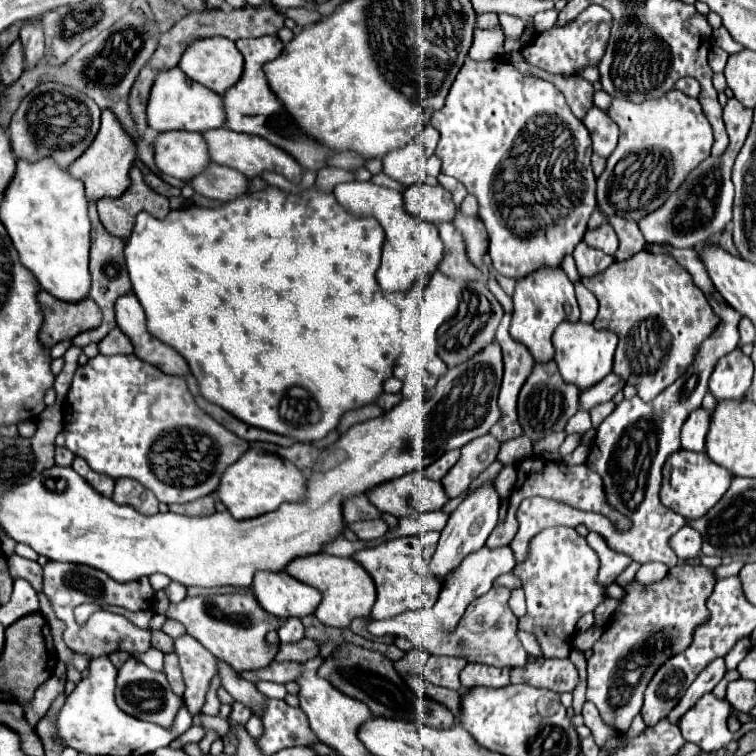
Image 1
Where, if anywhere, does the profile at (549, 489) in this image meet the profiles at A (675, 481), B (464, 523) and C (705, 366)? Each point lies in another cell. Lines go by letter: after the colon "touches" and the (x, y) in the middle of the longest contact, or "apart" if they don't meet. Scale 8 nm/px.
A: apart
B: touches (490, 534)
C: touches (577, 507)

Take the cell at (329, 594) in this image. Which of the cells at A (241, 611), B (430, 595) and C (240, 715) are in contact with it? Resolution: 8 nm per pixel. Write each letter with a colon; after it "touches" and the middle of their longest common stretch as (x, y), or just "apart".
A: apart
B: touches (372, 579)
C: apart

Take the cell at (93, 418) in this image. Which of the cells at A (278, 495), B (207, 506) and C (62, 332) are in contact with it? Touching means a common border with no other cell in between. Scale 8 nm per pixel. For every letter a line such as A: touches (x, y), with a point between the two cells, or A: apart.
A: touches (226, 468)
B: touches (192, 500)
C: apart

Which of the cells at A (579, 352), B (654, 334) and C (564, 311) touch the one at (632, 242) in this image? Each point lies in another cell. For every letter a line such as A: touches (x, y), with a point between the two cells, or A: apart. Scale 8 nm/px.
A: apart
B: touches (630, 257)
C: apart

